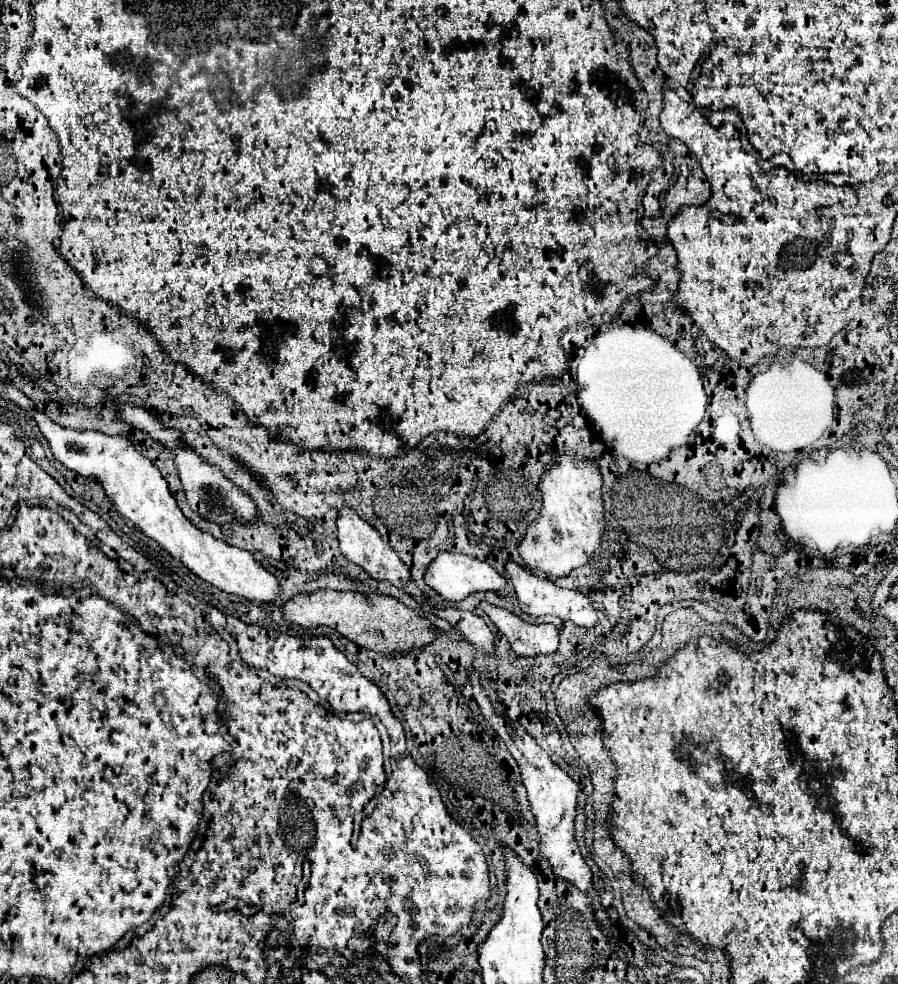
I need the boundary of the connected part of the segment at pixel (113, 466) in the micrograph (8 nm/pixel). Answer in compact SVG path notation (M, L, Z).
M34 412L34 420L38 422L42 434L46 436L56 460L60 460L68 470L74 470L82 476L96 476L106 494L116 504L118 512L132 520L146 536L156 540L166 552L184 562L196 576L210 582L212 586L248 598L258 604L272 604L278 600L280 584L260 562L252 558L250 552L230 546L208 532L196 528L178 508L174 496L168 490L166 480L152 464L152 460L144 458L134 444L124 436L106 436L96 430L72 430L58 426L46 414Z

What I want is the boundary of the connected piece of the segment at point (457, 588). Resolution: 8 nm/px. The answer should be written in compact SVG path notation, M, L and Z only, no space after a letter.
M440 552L426 566L424 582L430 588L434 588L436 592L440 592L444 596L444 600L448 600L448 602L460 602L468 594L478 592L478 590L502 590L506 586L506 578L502 578L490 564L486 564L478 558L464 556L464 554L454 554L454 552Z

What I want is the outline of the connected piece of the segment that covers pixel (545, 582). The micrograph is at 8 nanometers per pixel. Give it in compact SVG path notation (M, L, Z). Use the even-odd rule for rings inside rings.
M506 562L504 568L506 568L506 574L508 574L510 582L514 584L518 604L520 604L522 612L526 612L528 616L532 616L532 618L556 616L556 618L562 618L562 620L572 620L574 624L586 626L586 628L594 626L598 622L596 610L592 608L592 604L588 602L588 598L582 592L562 588L562 586L558 586L556 582L552 582L548 578L536 576L532 570L528 570L528 568L524 568L524 566L516 564L516 562Z

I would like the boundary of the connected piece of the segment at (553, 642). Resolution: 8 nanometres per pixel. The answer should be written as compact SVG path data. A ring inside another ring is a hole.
M482 602L480 608L498 626L498 630L508 638L512 650L518 656L538 656L552 654L558 648L558 628L554 624L528 624L516 614Z

